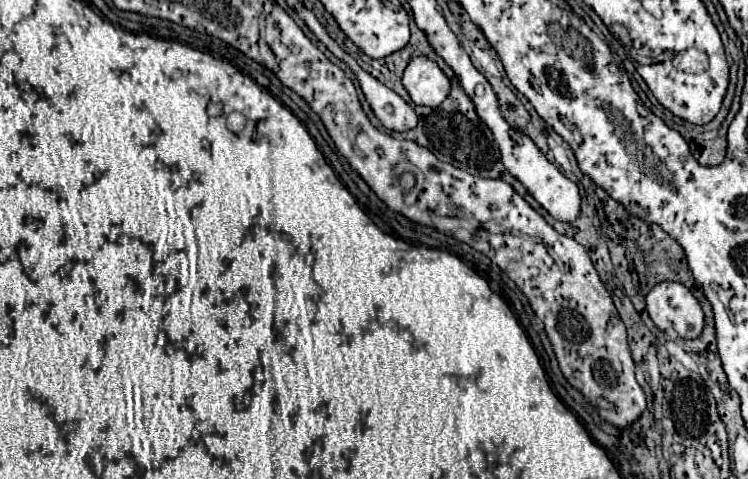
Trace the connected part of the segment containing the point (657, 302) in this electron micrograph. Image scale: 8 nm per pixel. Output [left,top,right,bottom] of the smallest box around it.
[646,284,704,338]

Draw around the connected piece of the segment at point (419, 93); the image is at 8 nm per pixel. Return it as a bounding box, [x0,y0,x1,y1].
[404,58,450,108]

